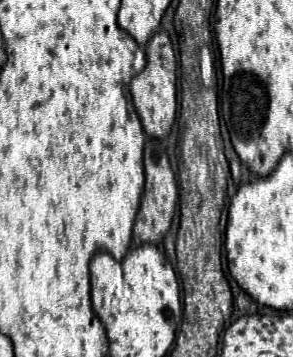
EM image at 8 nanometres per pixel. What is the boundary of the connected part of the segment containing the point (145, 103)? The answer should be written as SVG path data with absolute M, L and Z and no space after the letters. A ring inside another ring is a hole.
M157 32L153 34L153 38L147 42L145 46L145 58L147 58L147 66L141 74L137 74L131 80L131 96L133 96L133 104L135 110L141 118L143 130L151 136L151 138L165 138L175 122L175 110L177 110L177 62L175 62L175 52L171 46L171 40L167 36L167 32Z

